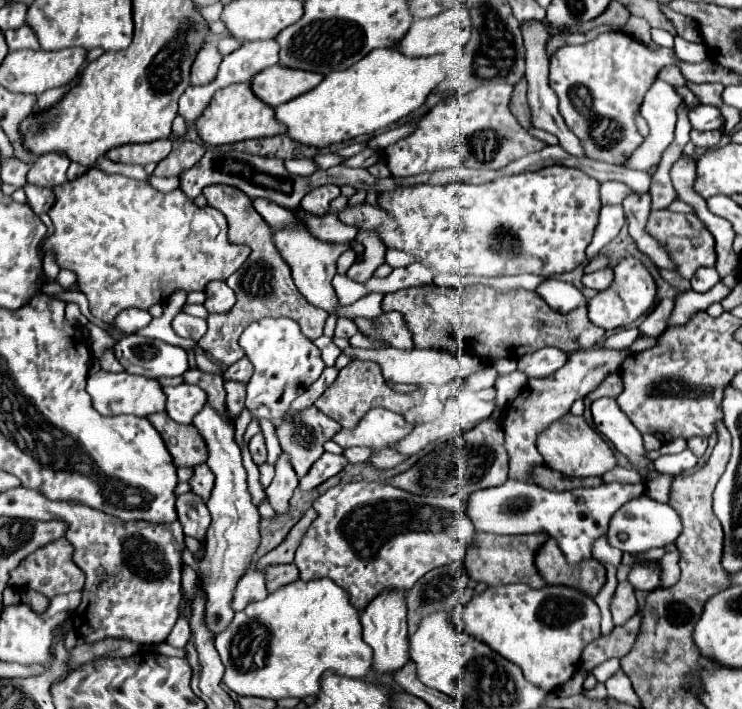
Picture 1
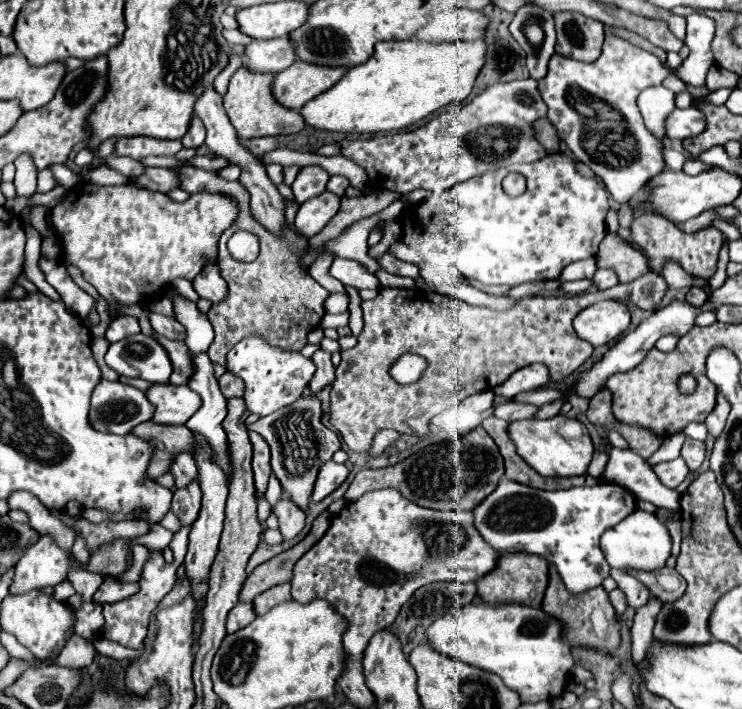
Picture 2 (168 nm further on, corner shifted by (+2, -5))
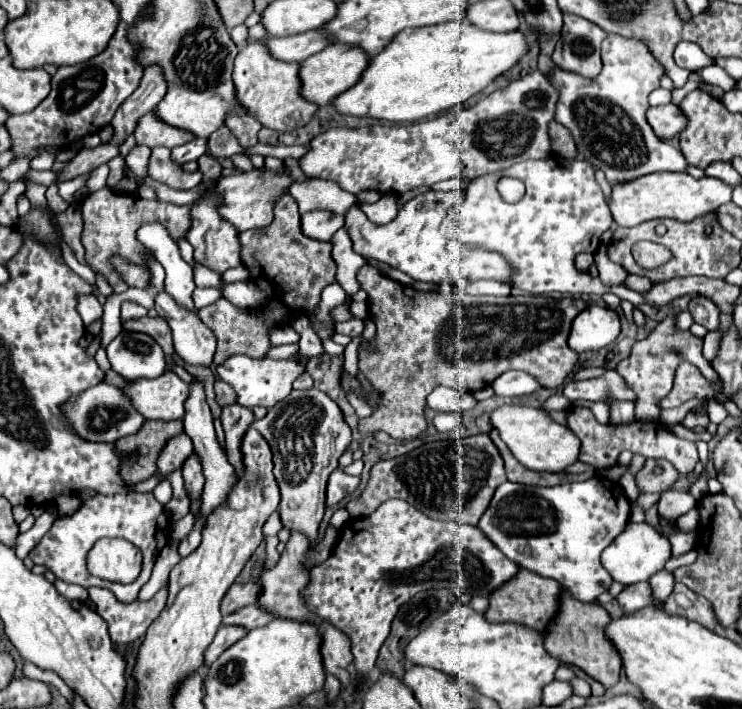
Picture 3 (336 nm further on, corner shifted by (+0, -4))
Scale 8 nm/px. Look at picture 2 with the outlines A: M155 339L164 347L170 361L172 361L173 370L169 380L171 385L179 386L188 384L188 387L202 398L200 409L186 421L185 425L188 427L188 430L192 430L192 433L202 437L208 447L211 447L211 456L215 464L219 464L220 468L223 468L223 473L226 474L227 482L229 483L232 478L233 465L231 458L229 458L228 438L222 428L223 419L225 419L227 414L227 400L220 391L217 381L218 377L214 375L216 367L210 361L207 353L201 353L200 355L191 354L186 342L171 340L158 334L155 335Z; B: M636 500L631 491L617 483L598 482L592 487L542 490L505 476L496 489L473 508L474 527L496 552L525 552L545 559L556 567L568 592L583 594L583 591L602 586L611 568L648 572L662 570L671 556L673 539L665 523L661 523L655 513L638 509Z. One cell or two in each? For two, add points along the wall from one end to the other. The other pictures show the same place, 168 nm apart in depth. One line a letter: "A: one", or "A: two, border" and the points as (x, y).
A: two, border (192, 354), (191, 361), (194, 371), (187, 383)
B: two, border (636, 507), (626, 517), (608, 528), (600, 536), (599, 547), (610, 568)

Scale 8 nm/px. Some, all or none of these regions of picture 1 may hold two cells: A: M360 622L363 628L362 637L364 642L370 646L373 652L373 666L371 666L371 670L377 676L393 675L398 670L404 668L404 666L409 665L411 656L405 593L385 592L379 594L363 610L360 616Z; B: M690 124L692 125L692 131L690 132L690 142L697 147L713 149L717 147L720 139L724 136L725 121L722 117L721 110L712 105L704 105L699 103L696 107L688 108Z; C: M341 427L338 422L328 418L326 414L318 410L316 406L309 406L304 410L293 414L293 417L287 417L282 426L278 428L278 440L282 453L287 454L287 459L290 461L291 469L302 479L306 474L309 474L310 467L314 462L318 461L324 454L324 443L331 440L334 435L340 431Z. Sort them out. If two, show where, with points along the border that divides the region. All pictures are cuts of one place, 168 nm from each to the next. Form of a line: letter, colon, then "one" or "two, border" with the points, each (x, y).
A: one
B: two, border (723, 128), (708, 130), (693, 130)
C: one

